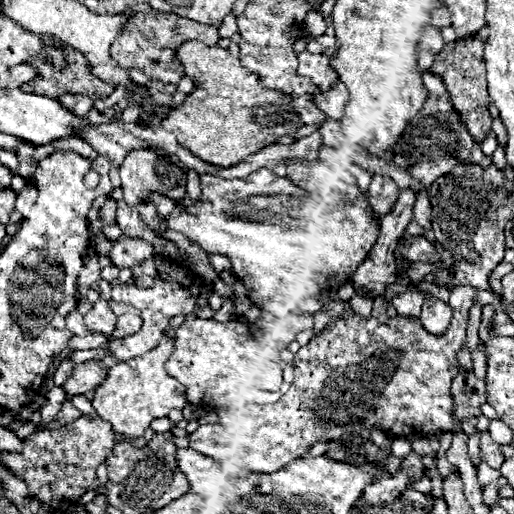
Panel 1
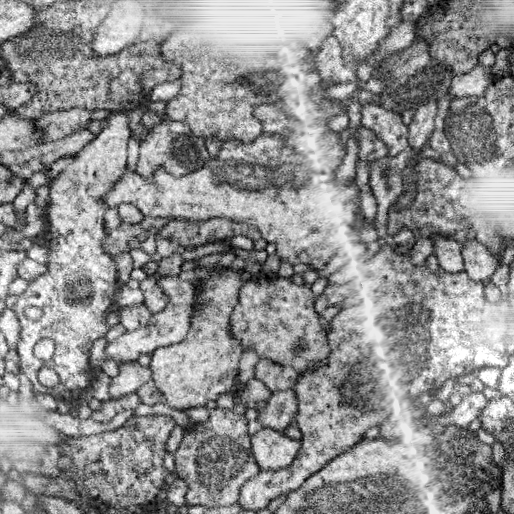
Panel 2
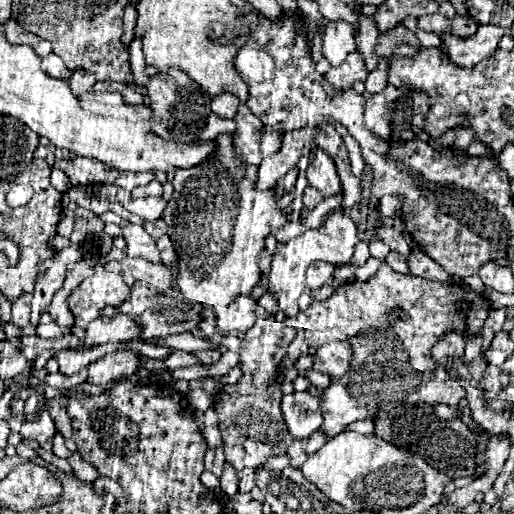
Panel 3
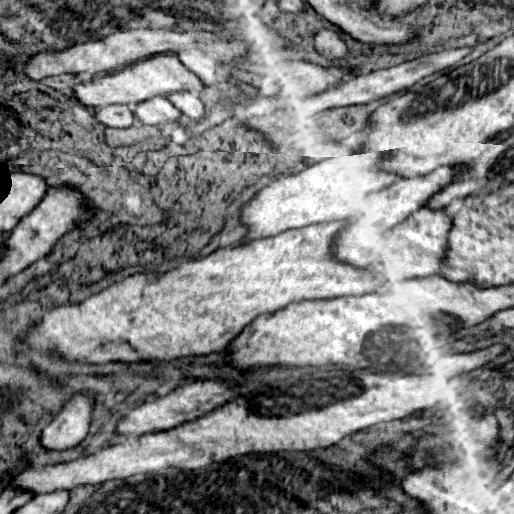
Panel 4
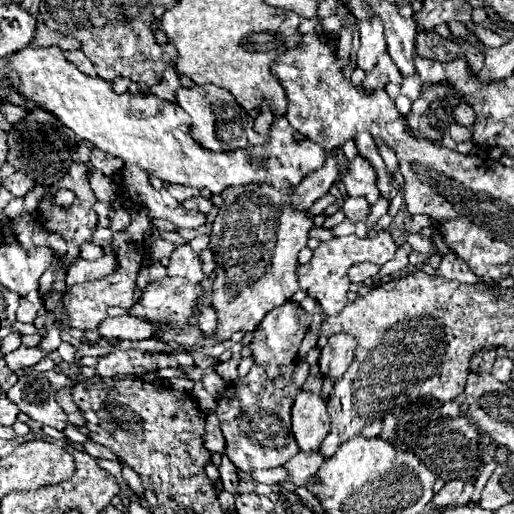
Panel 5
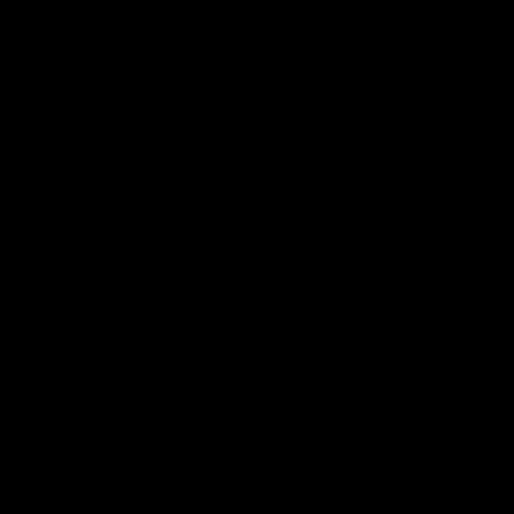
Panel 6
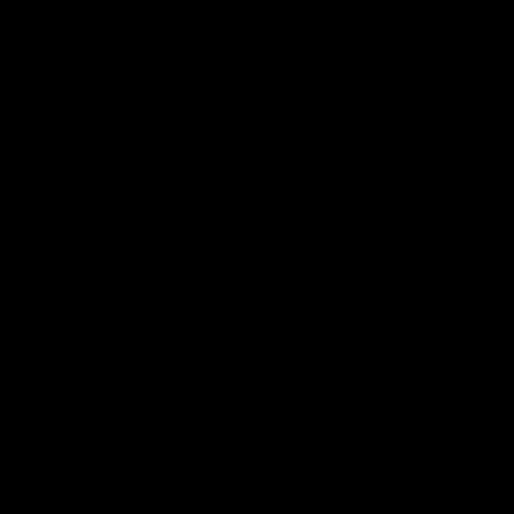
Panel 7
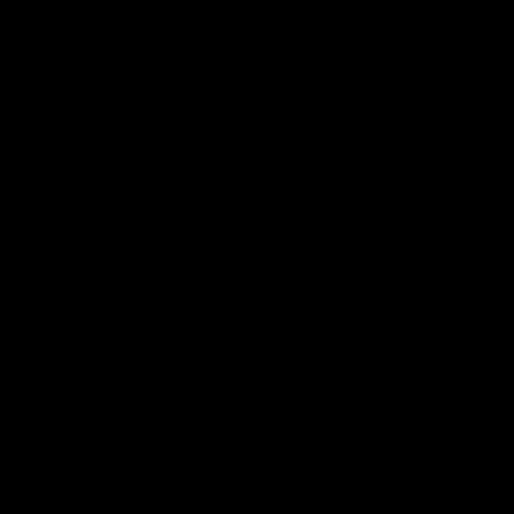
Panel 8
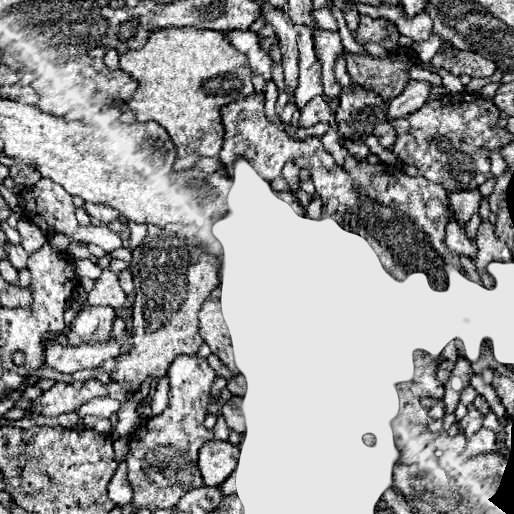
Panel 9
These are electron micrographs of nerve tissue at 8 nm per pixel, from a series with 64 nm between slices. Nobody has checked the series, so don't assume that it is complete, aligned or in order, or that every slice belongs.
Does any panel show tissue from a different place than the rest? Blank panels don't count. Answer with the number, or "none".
4

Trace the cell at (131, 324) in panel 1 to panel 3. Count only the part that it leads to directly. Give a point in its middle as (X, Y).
(140, 243)

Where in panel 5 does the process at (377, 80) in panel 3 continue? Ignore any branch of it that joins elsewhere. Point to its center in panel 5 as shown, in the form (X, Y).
(411, 89)

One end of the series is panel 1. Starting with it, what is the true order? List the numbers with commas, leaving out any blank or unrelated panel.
1, 2, 9, 5, 3

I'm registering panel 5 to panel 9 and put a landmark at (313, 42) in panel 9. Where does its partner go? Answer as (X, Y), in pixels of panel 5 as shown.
(386, 28)

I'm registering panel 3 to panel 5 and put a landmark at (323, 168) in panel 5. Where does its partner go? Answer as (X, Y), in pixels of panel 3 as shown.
(284, 154)

